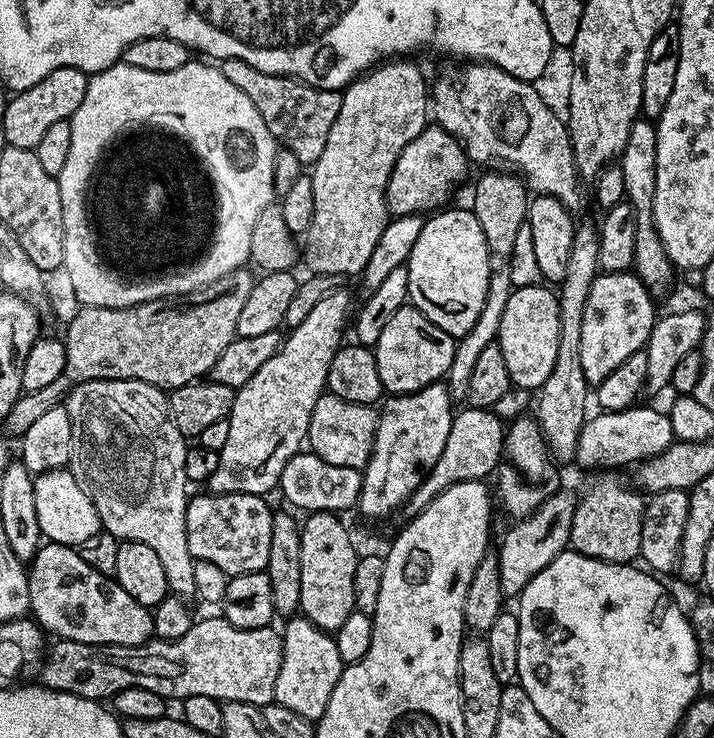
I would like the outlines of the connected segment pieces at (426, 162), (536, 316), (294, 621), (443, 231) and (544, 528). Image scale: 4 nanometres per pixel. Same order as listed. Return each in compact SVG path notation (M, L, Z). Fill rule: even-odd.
M424 128L422 134L418 134L418 138L414 138L414 142L410 142L410 146L398 154L398 162L394 162L394 170L390 174L384 195L389 213L393 217L410 216L447 205L448 195L455 190L456 184L463 182L468 168L470 169L468 153L459 140L454 139L445 128Z
M538 283L525 288L513 288L510 302L506 302L506 311L502 314L498 343L506 357L506 370L510 370L515 387L539 390L546 378L550 378L554 362L558 362L559 329L560 301L551 287Z
M303 614L291 617L285 624L288 625L282 628L282 670L278 670L274 700L294 710L294 714L302 714L302 718L315 722L322 718L326 702L330 702L330 694L334 694L334 686L338 686L338 678L346 665L338 654L335 639L314 626L314 622L307 620Z
M445 207L425 219L422 234L418 234L414 250L410 250L406 267L408 299L411 307L426 314L426 318L430 318L434 326L446 330L446 334L459 338L474 326L474 322L478 322L478 314L482 314L482 306L486 302L486 290L490 286L490 254L486 246L486 234L482 234L482 226L478 226L476 215L467 207L452 207Z
M567 490L555 492L553 496L546 498L546 502L542 502L542 506L538 506L538 510L534 510L534 514L530 514L525 520L515 521L511 525L513 528L501 538L496 556L498 576L502 578L505 597L519 597L526 590L530 578L546 570L546 566L550 566L550 562L554 562L554 558L558 558L558 554L569 547L570 526L574 522L577 503L577 493Z

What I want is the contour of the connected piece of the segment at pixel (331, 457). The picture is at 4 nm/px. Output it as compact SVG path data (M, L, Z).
M325 391L318 402L314 402L314 410L310 414L307 447L315 456L322 458L322 462L330 462L330 466L350 466L363 470L375 444L377 415L377 409L371 404L346 402L334 393Z

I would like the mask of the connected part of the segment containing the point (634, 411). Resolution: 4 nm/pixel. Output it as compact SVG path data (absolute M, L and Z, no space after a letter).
M633 406L616 411L600 410L597 411L597 416L589 415L582 426L582 434L578 436L575 463L581 464L584 468L600 468L596 470L624 470L620 468L626 467L627 464L635 466L641 460L654 458L658 454L662 454L662 450L669 448L674 442L669 413L664 410L659 412L656 408L640 407Z

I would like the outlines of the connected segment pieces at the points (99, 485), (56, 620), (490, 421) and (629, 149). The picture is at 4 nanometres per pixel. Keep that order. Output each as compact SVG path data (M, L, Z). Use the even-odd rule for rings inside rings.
M84 380L66 397L70 426L74 426L74 446L70 470L90 494L98 510L103 531L123 542L133 540L150 546L162 561L169 593L185 602L196 596L194 566L196 561L186 546L186 510L190 499L190 481L186 478L186 438L174 426L165 389L137 380Z
M41 543L28 568L31 615L45 633L83 644L117 644L136 648L153 639L152 615L111 576L104 576L81 558L75 547Z
M464 406L462 410L460 408L453 418L442 454L439 455L427 478L422 482L422 486L418 486L416 493L408 499L407 515L417 516L430 501L438 498L438 494L450 490L450 486L458 482L487 481L502 463L505 431L505 421L501 420L495 411L471 406Z
M638 118L630 126L630 138L626 138L626 146L618 157L618 163L622 166L622 175L626 177L626 200L627 203L634 206L636 211L636 221L638 222L638 238L634 242L634 258L636 263L634 271L639 276L641 282L648 287L649 292L653 294L667 293L673 287L674 265L666 250L662 246L662 238L658 236L658 230L652 217L652 203L654 202L654 182L656 181L656 155L658 154L658 134L656 133L656 124L647 118Z

